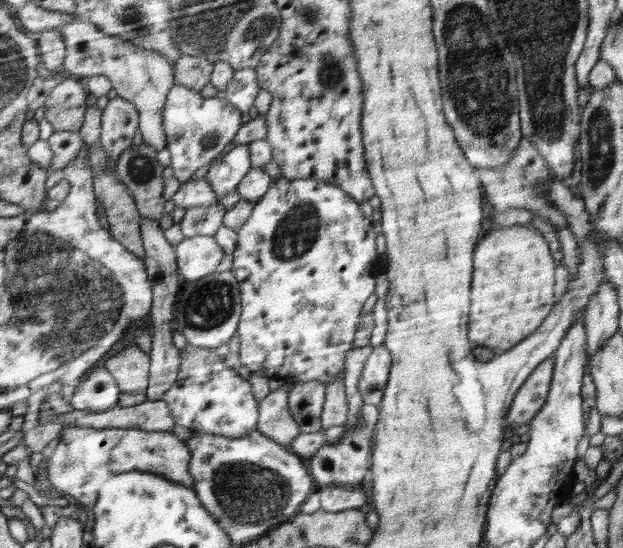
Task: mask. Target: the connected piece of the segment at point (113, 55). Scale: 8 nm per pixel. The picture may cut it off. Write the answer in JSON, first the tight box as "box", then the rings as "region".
{"box":[57,19,176,152],"region":[[[76,19],[66,26],[58,27],[57,30],[61,30],[68,43],[68,56],[64,65],[72,78],[108,75],[113,80],[114,90],[118,95],[139,108],[143,142],[154,147],[157,152],[166,148],[167,138],[162,126],[162,109],[166,104],[169,90],[176,84],[173,66],[168,58],[156,52],[142,50],[140,46],[134,46],[134,42],[126,42],[122,40],[123,38],[108,34],[93,22]]]}

